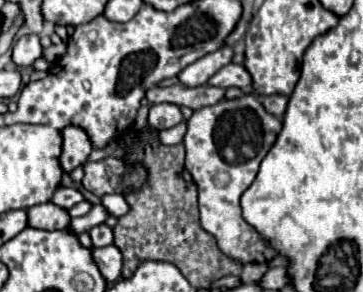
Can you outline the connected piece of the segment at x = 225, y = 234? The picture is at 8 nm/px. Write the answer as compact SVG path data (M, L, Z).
M245 93L239 99L221 99L215 105L193 111L191 119L187 119L187 133L183 139L187 151L185 167L199 189L201 227L217 239L225 255L241 263L267 263L279 255L243 219L239 199L255 181L259 165L275 145L281 127L281 121L263 111L263 105L253 93Z

